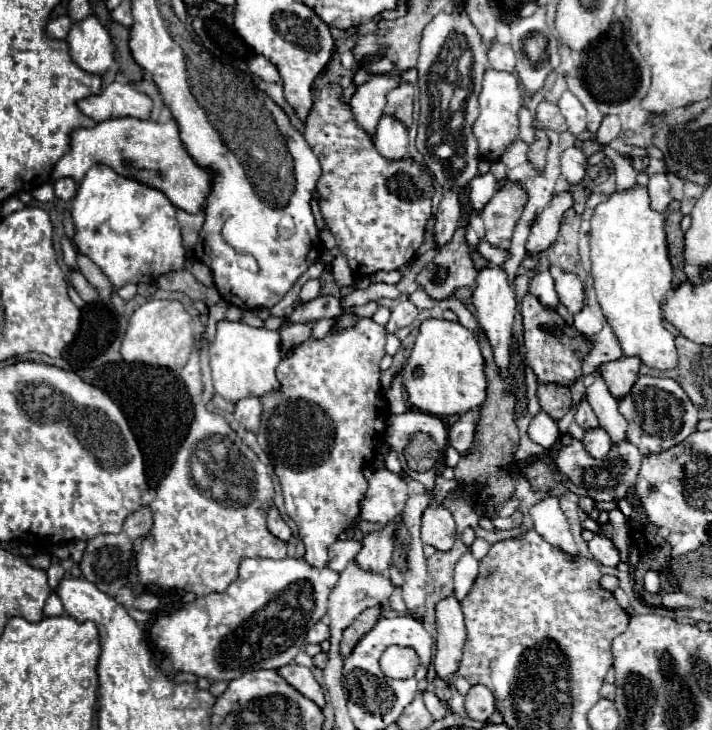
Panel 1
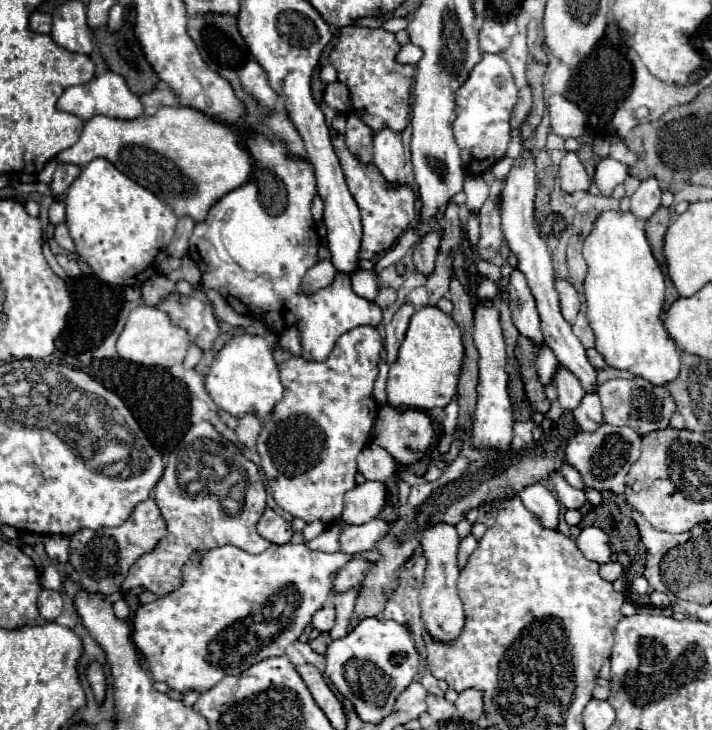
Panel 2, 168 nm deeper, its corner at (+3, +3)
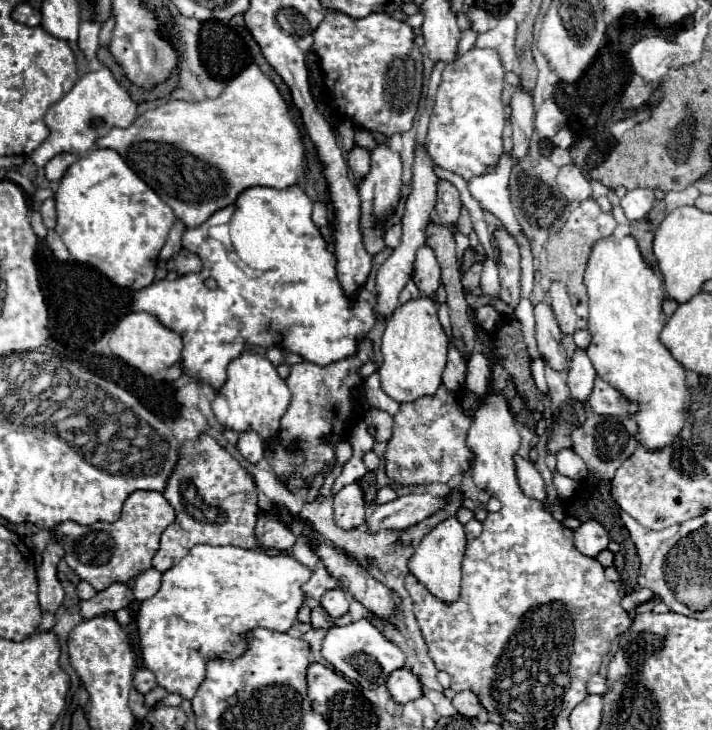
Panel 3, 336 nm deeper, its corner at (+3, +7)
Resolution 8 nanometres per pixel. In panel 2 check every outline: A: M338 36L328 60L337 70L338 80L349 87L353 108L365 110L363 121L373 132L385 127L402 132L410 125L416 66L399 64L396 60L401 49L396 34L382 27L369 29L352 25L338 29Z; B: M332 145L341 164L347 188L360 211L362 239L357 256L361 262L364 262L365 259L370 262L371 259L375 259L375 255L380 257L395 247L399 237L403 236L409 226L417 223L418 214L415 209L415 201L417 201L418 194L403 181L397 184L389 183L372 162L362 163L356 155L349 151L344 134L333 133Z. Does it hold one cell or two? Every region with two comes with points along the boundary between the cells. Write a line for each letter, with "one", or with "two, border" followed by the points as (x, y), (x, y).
A: one
B: one

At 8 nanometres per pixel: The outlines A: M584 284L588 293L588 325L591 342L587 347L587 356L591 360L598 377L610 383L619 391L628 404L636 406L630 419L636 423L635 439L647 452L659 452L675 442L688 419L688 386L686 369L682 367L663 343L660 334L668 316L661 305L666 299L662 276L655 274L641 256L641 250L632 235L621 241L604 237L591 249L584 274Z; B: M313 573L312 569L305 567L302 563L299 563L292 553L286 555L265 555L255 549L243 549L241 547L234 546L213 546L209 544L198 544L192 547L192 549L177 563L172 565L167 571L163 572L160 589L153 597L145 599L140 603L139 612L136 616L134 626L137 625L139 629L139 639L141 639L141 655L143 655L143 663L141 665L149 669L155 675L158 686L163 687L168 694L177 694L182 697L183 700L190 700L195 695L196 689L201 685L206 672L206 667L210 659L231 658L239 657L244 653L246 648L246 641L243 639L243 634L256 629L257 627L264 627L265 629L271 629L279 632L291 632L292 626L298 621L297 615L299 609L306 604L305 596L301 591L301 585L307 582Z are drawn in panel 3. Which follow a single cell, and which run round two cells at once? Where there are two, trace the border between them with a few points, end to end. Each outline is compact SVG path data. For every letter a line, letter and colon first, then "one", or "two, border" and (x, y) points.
A: one
B: one

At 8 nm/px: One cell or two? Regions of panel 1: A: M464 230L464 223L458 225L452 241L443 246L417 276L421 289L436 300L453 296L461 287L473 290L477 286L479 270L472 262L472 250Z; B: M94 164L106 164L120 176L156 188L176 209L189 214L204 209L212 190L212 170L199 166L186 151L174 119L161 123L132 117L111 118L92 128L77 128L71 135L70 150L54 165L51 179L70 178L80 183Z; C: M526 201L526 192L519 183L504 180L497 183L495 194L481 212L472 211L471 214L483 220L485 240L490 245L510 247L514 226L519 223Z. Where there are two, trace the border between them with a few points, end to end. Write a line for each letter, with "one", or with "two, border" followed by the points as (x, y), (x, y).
A: one
B: one
C: one

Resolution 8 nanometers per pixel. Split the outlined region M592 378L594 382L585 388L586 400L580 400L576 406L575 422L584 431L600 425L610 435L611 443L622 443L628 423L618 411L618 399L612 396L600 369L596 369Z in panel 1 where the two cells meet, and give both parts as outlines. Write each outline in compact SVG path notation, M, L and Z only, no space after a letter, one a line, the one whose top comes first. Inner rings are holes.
M596 369L592 378L594 382L585 388L586 401L594 409L599 425L610 435L611 443L622 443L626 440L628 423L618 411L618 399L612 396L600 369Z
M580 400L580 402L578 402L574 418L575 422L577 422L584 431L599 426L598 418L595 415L594 409L591 408L586 400Z

